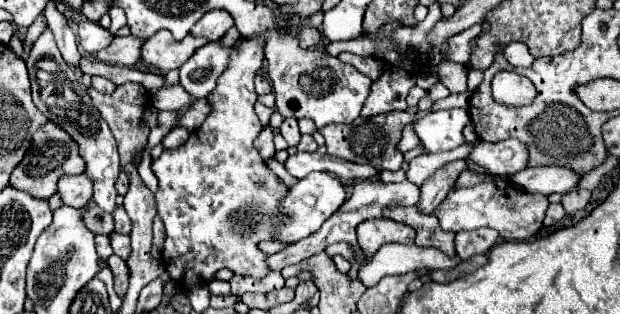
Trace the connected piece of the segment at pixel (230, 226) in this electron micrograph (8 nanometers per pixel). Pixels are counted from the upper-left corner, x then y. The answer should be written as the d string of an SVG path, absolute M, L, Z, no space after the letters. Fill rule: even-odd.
M239 37L237 53L233 51L229 67L219 77L213 93L209 93L207 103L211 107L211 113L207 115L203 125L195 129L181 147L165 149L161 157L155 159L151 165L155 177L159 179L159 191L155 193L157 213L163 219L167 233L161 261L165 263L169 277L183 289L213 281L215 273L225 267L231 269L235 275L249 275L253 279L263 279L269 273L269 267L265 265L267 253L259 249L259 243L273 239L269 237L269 229L273 221L281 221L281 213L277 213L277 207L281 205L281 199L285 199L285 193L289 193L289 189L271 169L265 167L263 157L253 145L263 127L253 109L257 101L253 79L261 69L261 63L263 37Z

